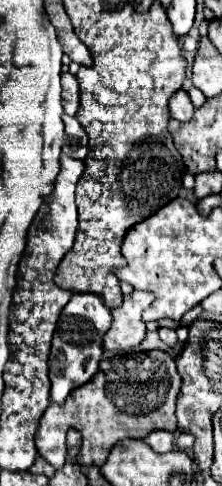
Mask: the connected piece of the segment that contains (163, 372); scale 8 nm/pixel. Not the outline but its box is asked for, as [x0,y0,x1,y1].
[35,351,179,469]

